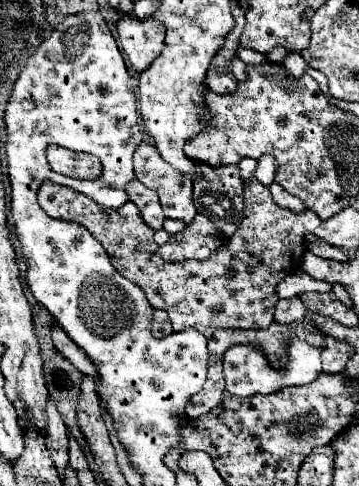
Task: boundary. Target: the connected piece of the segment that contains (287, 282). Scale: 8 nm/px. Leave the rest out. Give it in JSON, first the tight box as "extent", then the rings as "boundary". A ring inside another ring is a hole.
{"extent":[277,272,332,298],"boundary":[[[305,272],[291,274],[289,278],[283,278],[277,284],[279,298],[293,298],[293,296],[297,296],[301,292],[329,292],[331,290],[332,285],[329,282],[317,282]]]}

